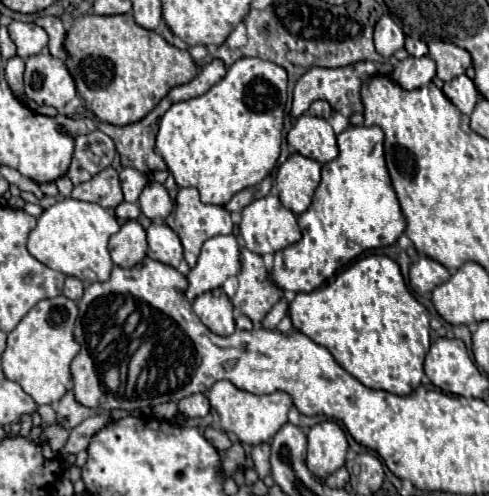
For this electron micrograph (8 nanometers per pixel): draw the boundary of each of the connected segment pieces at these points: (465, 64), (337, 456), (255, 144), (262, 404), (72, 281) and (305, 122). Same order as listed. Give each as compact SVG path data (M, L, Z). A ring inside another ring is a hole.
M434 41L428 47L430 47L428 57L438 65L438 77L442 81L450 81L452 77L466 73L466 69L472 65L470 53L454 43Z
M336 421L316 423L308 433L306 465L316 477L328 477L346 461L348 439Z
M242 57L208 93L174 103L160 119L156 151L164 157L178 187L196 187L200 199L226 205L238 191L258 185L280 155L286 69L258 57Z
M216 381L208 393L208 399L214 427L236 435L238 441L250 445L270 441L276 431L288 423L288 411L292 409L292 397L288 393L276 391L272 395L252 395L248 391L236 389L230 381Z
M66 277L66 285L64 285L64 295L72 301L78 301L82 297L84 291L84 283L76 277Z
M302 115L288 133L288 145L300 155L318 163L328 163L338 157L338 143L332 125L322 117Z

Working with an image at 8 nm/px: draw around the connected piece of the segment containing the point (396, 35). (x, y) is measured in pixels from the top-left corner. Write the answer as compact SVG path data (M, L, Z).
M382 15L374 27L374 45L382 57L392 57L394 51L404 47L404 33L388 15Z

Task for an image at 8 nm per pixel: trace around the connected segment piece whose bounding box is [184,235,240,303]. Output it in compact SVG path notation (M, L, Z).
M216 235L202 245L198 263L186 275L186 299L192 303L198 295L222 287L228 277L240 271L240 249L234 235Z

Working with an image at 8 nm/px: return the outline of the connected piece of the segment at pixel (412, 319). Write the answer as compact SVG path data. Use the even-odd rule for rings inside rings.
M366 255L338 273L332 283L326 283L312 293L298 293L288 307L288 315L300 333L318 345L324 345L336 357L336 361L348 369L348 373L370 389L408 395L412 389L420 387L424 377L424 359L430 349L430 315L426 307L412 297L402 279L398 263L390 257Z

